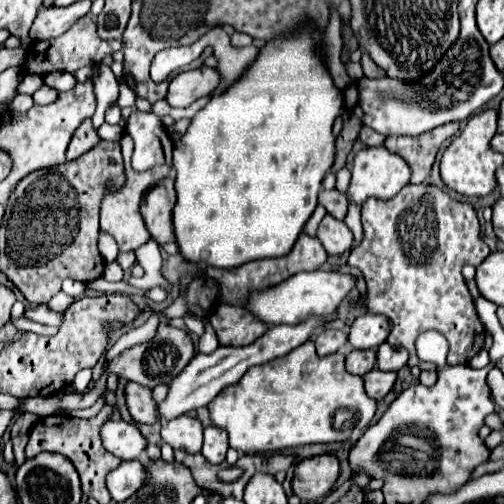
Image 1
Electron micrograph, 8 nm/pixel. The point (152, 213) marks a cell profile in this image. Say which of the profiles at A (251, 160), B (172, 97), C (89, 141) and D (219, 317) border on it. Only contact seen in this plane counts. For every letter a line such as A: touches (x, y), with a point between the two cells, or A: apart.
A: touches (173, 207)
B: apart
C: apart
D: apart

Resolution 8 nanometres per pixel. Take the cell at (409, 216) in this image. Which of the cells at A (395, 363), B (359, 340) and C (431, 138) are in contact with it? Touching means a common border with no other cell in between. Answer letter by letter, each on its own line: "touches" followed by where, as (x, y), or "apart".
A: touches (403, 348)
B: touches (387, 318)
C: touches (418, 183)

